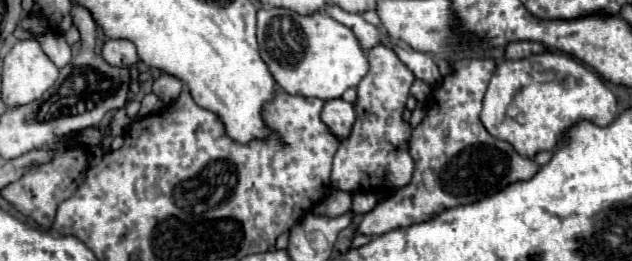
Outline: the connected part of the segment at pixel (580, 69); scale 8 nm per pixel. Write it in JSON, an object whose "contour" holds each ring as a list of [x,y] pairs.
{"contour":[[[544,53],[520,61],[506,59],[496,67],[480,119],[490,135],[512,143],[522,157],[534,157],[538,151],[554,151],[558,137],[574,123],[592,121],[606,127],[616,119],[616,111],[616,97],[596,71],[570,55]]]}

